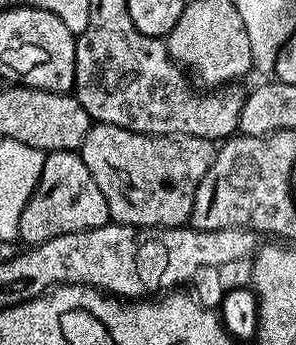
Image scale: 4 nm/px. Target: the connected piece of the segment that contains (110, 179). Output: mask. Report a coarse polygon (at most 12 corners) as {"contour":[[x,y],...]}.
{"contour":[[92,123],[111,220],[182,228],[216,145]]}

